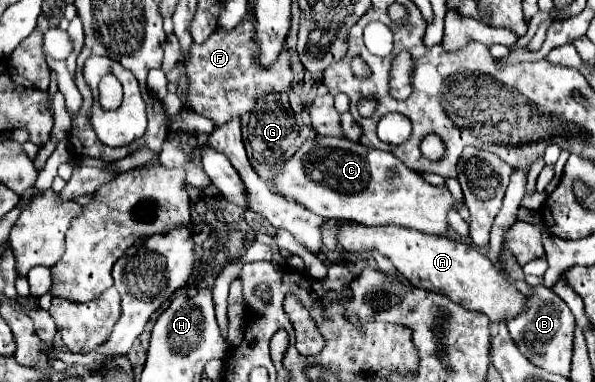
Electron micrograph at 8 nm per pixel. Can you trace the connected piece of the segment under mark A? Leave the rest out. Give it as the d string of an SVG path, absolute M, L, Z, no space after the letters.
M336 222L338 244L350 254L380 252L400 274L404 274L416 288L446 294L466 310L480 310L492 322L518 316L526 298L508 282L508 278L492 266L492 262L474 246L452 240L448 236L420 234L420 230L404 226L358 226L358 222Z

